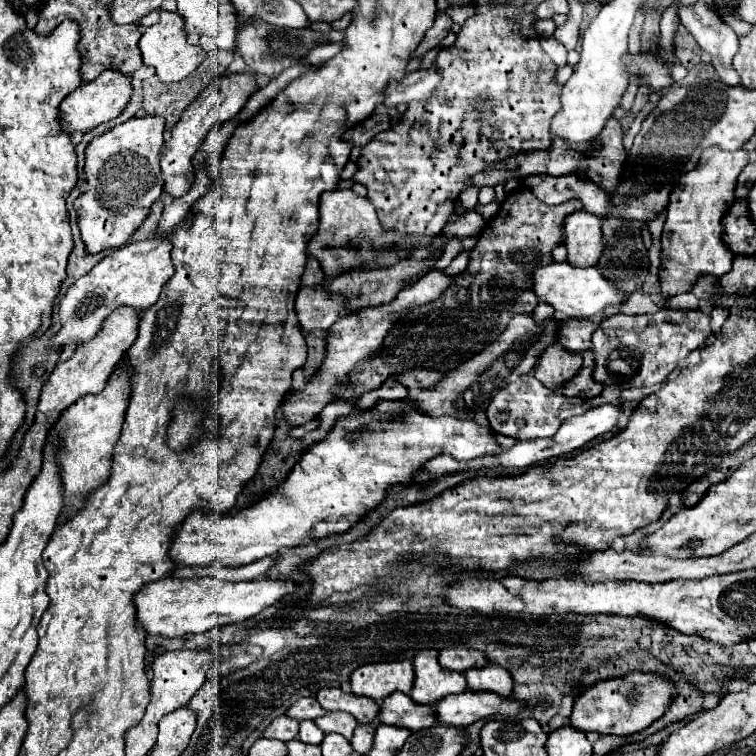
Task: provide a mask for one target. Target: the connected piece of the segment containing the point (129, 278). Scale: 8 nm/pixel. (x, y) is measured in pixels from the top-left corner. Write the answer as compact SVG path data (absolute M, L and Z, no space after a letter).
M153 237L145 241L127 243L125 247L115 249L111 255L99 261L87 275L77 279L77 283L73 283L63 295L59 307L61 331L51 339L49 349L61 349L73 341L75 343L91 341L101 329L107 315L121 305L133 307L137 311L145 311L151 305L155 305L163 285L173 275L173 263L169 251L171 251L169 239Z

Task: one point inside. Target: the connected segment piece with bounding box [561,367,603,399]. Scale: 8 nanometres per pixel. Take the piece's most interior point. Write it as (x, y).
(581, 384)

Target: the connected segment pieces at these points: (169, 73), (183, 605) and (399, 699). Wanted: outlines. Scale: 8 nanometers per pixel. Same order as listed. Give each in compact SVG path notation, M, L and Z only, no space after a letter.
M161 11L159 15L161 15L159 23L147 27L141 35L141 41L139 41L143 63L153 65L157 69L157 77L165 83L181 81L199 65L199 61L203 61L207 57L207 53L201 47L187 43L187 35L183 31L183 19L177 13Z
M163 577L153 583L143 585L135 597L135 619L145 629L147 635L181 637L187 633L205 633L213 627L233 625L225 621L247 621L261 613L265 607L277 603L283 595L291 593L295 585L291 581L247 581L247 583L225 583L217 577L203 579L175 579Z
M391 693L381 701L379 711L379 723L383 725L395 725L405 727L409 731L419 731L425 727L431 727L435 717L435 709L431 705L415 705L409 695L405 693Z

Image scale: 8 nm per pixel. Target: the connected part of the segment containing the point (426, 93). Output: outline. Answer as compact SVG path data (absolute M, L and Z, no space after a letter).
M431 67L431 69L417 69L409 75L405 75L397 85L389 85L385 91L385 105L395 107L399 103L409 103L409 101L427 101L431 93L437 89L441 81L441 73Z

